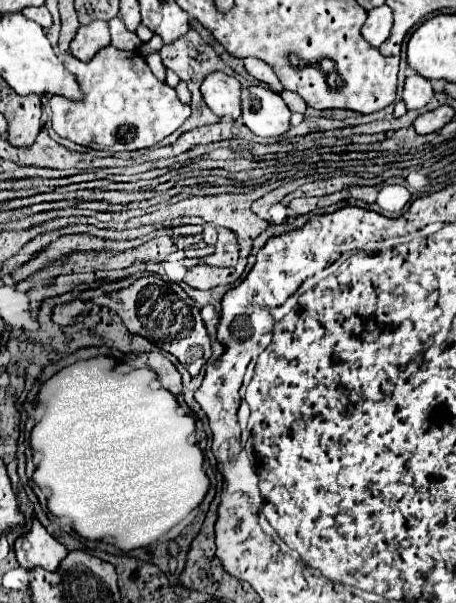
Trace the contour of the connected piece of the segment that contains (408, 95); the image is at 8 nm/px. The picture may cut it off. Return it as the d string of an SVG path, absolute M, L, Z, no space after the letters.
M412 73L406 77L402 99L408 109L422 109L424 105L430 103L432 97L434 97L434 89L430 79L422 79L422 75L418 73Z

